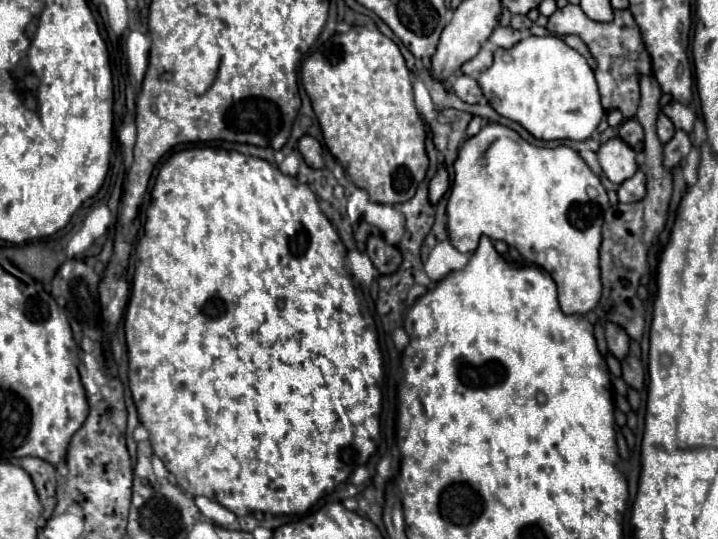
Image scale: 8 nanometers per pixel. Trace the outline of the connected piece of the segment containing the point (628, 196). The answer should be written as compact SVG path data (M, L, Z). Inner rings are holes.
M639 169L631 179L623 181L617 195L619 195L621 203L643 199L645 197L645 173Z

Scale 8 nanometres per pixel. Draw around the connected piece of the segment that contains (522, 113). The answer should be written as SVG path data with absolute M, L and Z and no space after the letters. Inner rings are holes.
M529 35L511 49L497 49L493 65L477 81L499 115L517 121L541 141L587 141L605 115L587 59L559 37Z

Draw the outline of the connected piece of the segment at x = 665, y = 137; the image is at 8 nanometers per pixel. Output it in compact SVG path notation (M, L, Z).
M661 113L659 119L657 119L657 135L659 135L661 143L667 143L673 137L673 133L675 133L675 127L673 127L671 119Z

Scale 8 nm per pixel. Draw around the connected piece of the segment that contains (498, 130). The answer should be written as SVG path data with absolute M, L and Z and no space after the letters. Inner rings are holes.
M485 123L477 135L461 143L453 169L455 177L447 199L447 229L449 241L457 251L473 253L481 235L493 241L505 241L515 247L523 259L553 275L559 289L559 305L567 315L585 315L597 305L601 297L601 223L609 199L599 177L587 167L577 151L567 145L553 149L537 147L521 139L521 135L507 125Z

